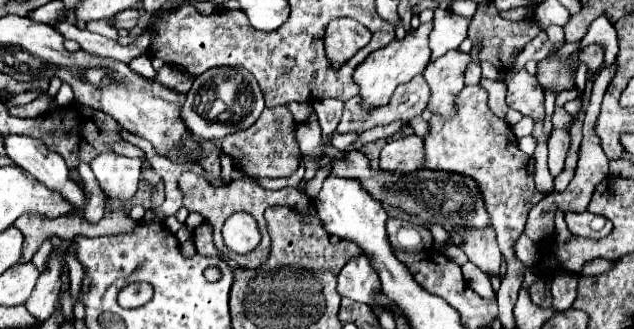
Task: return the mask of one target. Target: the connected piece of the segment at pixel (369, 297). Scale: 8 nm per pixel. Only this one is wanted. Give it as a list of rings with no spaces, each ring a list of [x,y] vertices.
[[[365,254],[353,258],[347,262],[339,274],[339,286],[337,286],[341,296],[347,296],[357,302],[365,302],[373,306],[379,302],[385,310],[389,312],[399,312],[383,294],[379,288],[379,276],[375,268],[369,264],[369,258]]]

